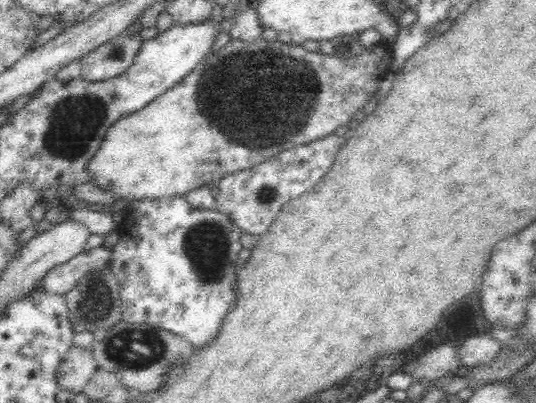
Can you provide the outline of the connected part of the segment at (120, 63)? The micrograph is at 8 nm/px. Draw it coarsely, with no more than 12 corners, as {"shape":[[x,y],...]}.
{"shape":[[124,31],[80,57],[79,77],[102,82],[125,73],[143,43]]}

